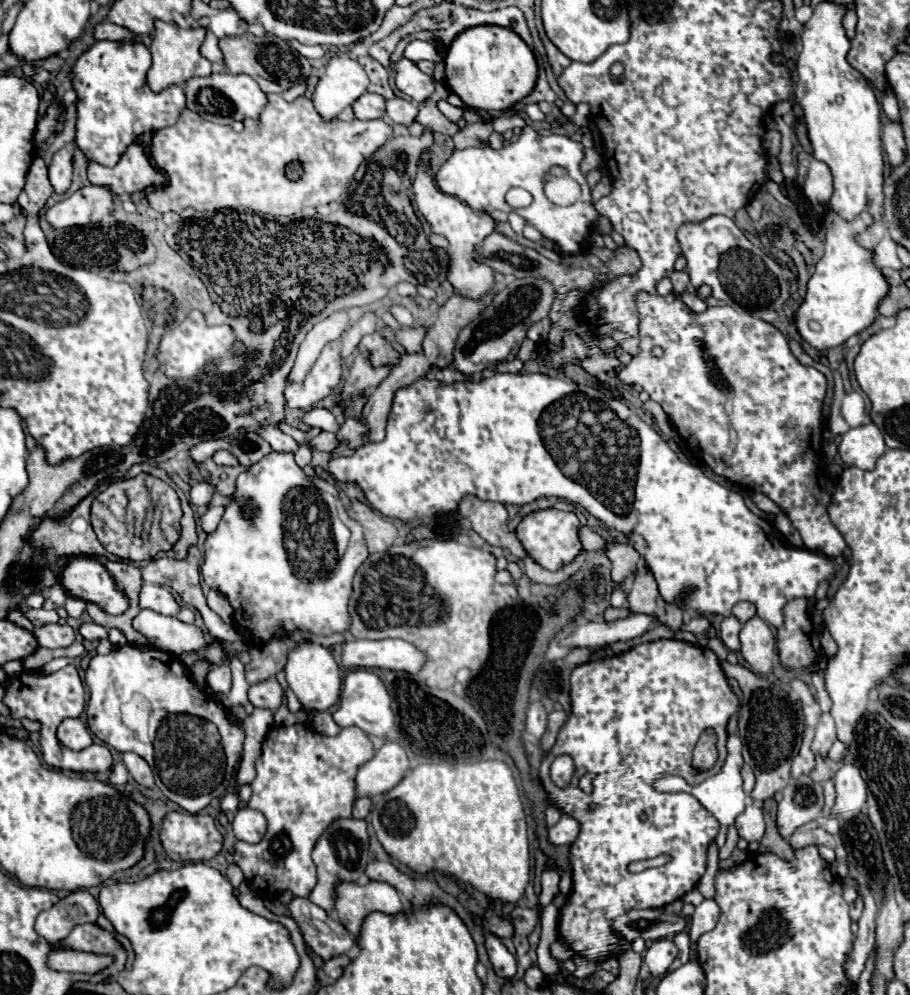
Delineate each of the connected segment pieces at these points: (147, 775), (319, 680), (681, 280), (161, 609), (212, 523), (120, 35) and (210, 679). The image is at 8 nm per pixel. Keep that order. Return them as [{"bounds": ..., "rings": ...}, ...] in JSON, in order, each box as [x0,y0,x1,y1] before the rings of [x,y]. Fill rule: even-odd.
[{"bounds":[122,753,154,789],"rings":[[[124,753],[124,755],[122,755],[122,759],[124,759],[124,765],[128,767],[128,771],[132,773],[134,781],[136,781],[138,785],[148,787],[148,789],[152,789],[152,787],[154,787],[152,771],[148,769],[148,763],[146,763],[140,755],[136,755],[136,753]]]},{"bounds":[284,641,342,711],"rings":[[[312,641],[298,643],[288,653],[288,663],[284,667],[284,673],[286,673],[286,681],[288,681],[290,689],[296,693],[302,707],[308,711],[326,711],[340,697],[342,681],[340,681],[338,663],[336,663],[332,651],[320,643],[312,643]]]},{"bounds":[670,271,690,295],"rings":[[[674,271],[674,273],[670,275],[670,279],[672,279],[672,285],[674,285],[674,293],[676,293],[676,295],[682,295],[682,293],[686,291],[688,283],[690,283],[690,277],[688,277],[686,271]]]},{"bounds":[140,583,180,615],"rings":[[[152,583],[142,585],[140,607],[152,609],[162,615],[178,615],[178,611],[180,611],[180,605],[176,603],[170,589],[166,585],[152,585]]]},{"bounds":[202,507,226,533],"rings":[[[210,507],[204,515],[202,515],[202,527],[206,533],[214,533],[216,531],[216,525],[220,523],[220,517],[224,515],[224,509],[226,507]]]},{"bounds":[94,23,134,41],"rings":[[[98,23],[94,27],[94,39],[100,41],[100,39],[108,39],[108,41],[132,41],[134,39],[134,33],[130,33],[128,29],[124,27],[118,27],[114,23]]]},{"bounds":[206,665,232,693],"rings":[[[214,665],[208,671],[206,683],[214,693],[228,693],[232,687],[232,673],[228,665]]]}]

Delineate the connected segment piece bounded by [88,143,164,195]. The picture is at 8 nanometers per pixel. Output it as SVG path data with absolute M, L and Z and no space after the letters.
M132 143L114 167L104 167L94 161L88 165L88 179L92 185L112 189L112 193L136 193L150 185L162 185L164 177L150 165L142 145Z

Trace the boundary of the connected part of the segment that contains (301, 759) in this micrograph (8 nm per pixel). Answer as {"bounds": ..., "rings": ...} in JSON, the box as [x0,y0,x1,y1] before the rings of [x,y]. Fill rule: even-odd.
{"bounds":[234,723,374,897],"rings":[[[296,723],[296,725],[276,725],[268,731],[260,757],[256,759],[256,779],[252,781],[252,797],[248,807],[258,809],[268,819],[268,831],[256,845],[248,845],[246,841],[234,843],[234,861],[244,871],[250,887],[260,897],[270,897],[270,893],[292,891],[296,897],[308,897],[316,887],[316,865],[312,861],[312,849],[322,835],[322,831],[338,817],[350,817],[352,805],[356,799],[354,793],[354,777],[360,765],[372,759],[374,747],[370,737],[356,727],[346,727],[338,735],[328,737],[310,731],[310,727]]]}

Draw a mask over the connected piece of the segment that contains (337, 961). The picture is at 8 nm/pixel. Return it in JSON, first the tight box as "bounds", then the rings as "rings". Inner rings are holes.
{"bounds":[324,955,348,979],"rings":[[[340,955],[340,957],[332,957],[332,959],[328,959],[328,961],[324,961],[324,973],[328,975],[328,977],[332,977],[332,979],[338,979],[340,975],[342,975],[342,969],[348,965],[348,957],[346,955]]]}

